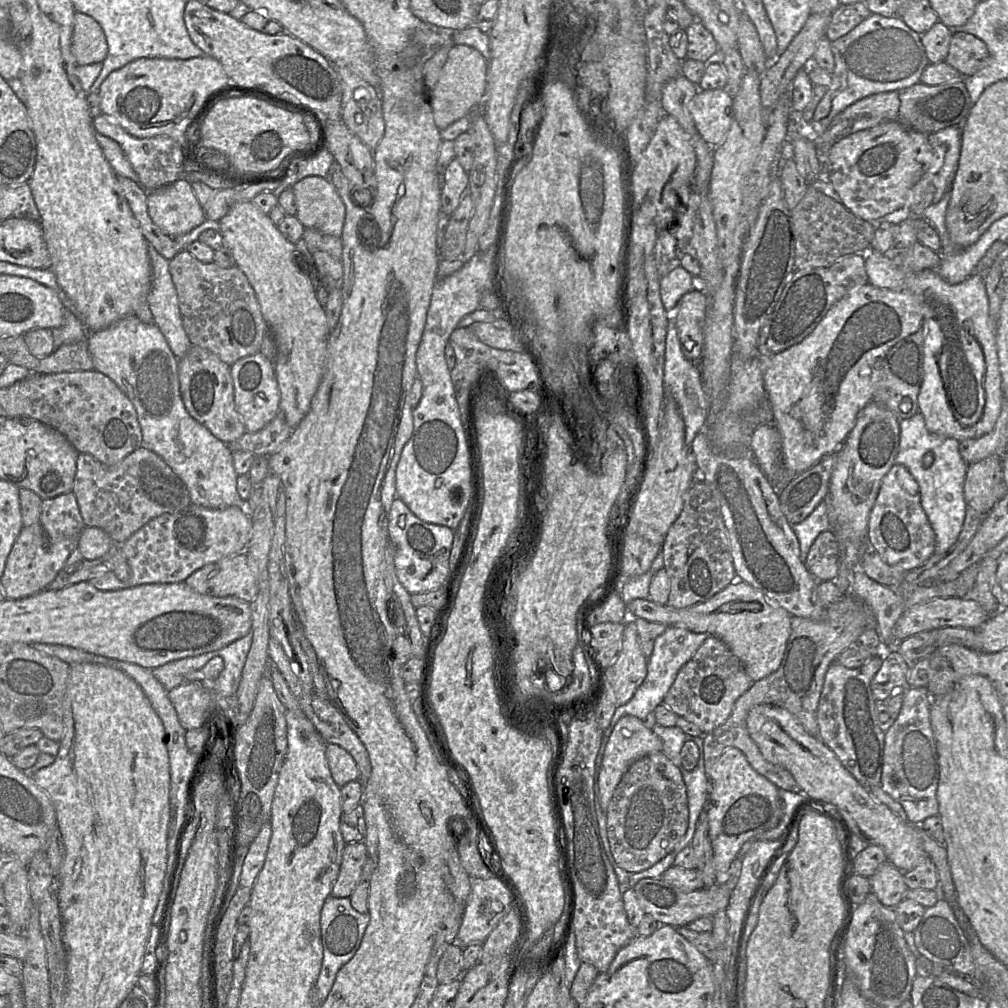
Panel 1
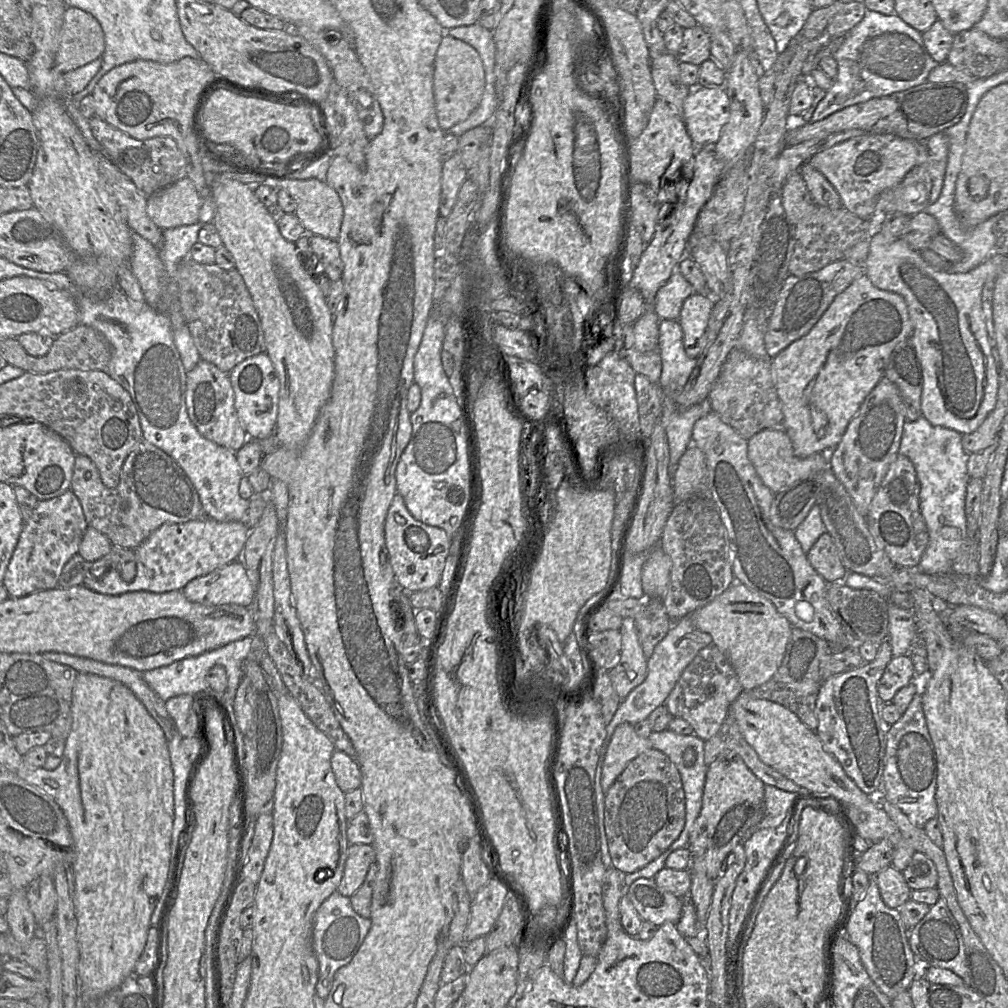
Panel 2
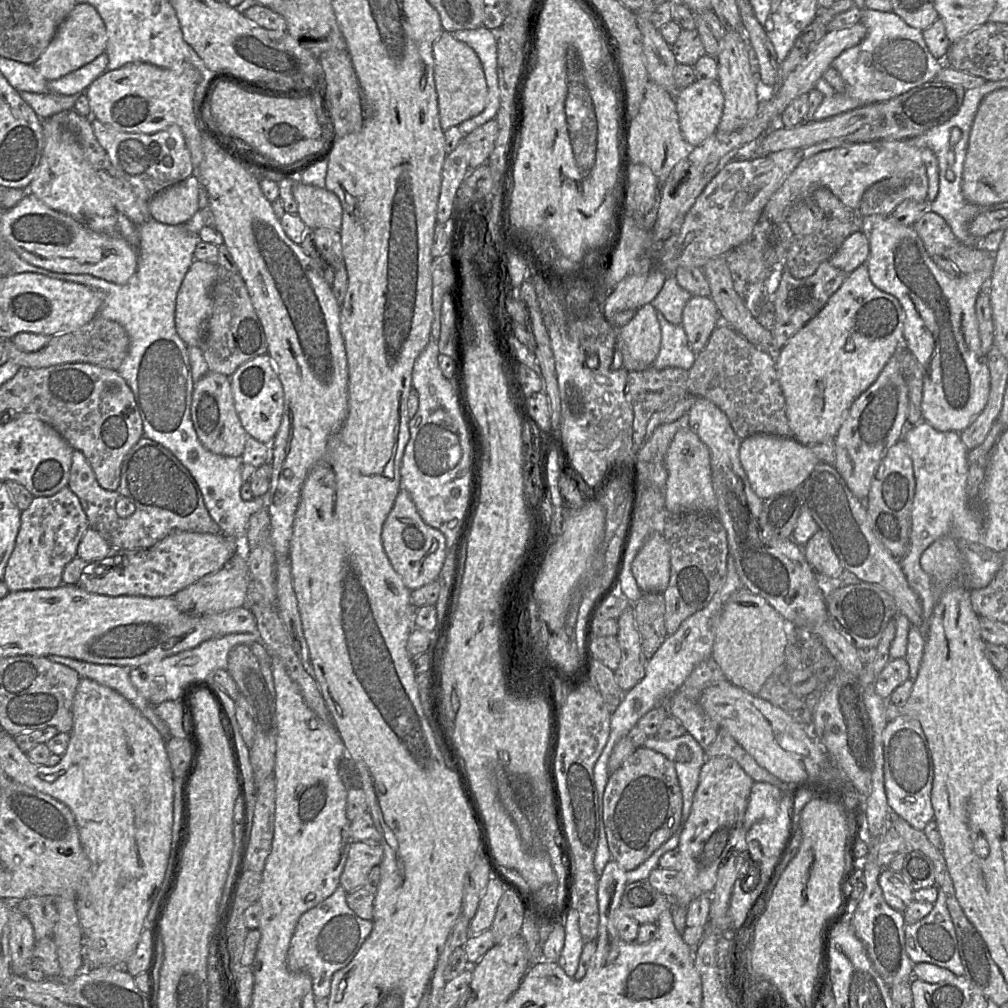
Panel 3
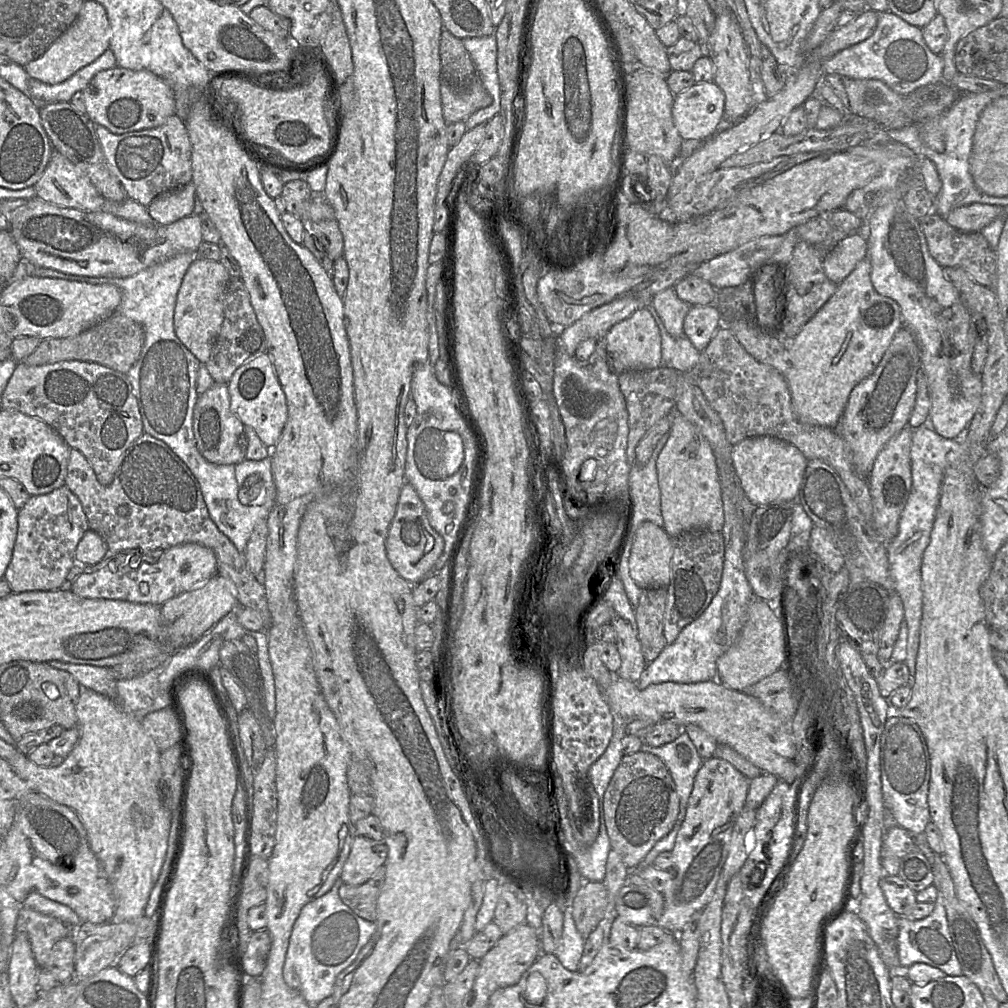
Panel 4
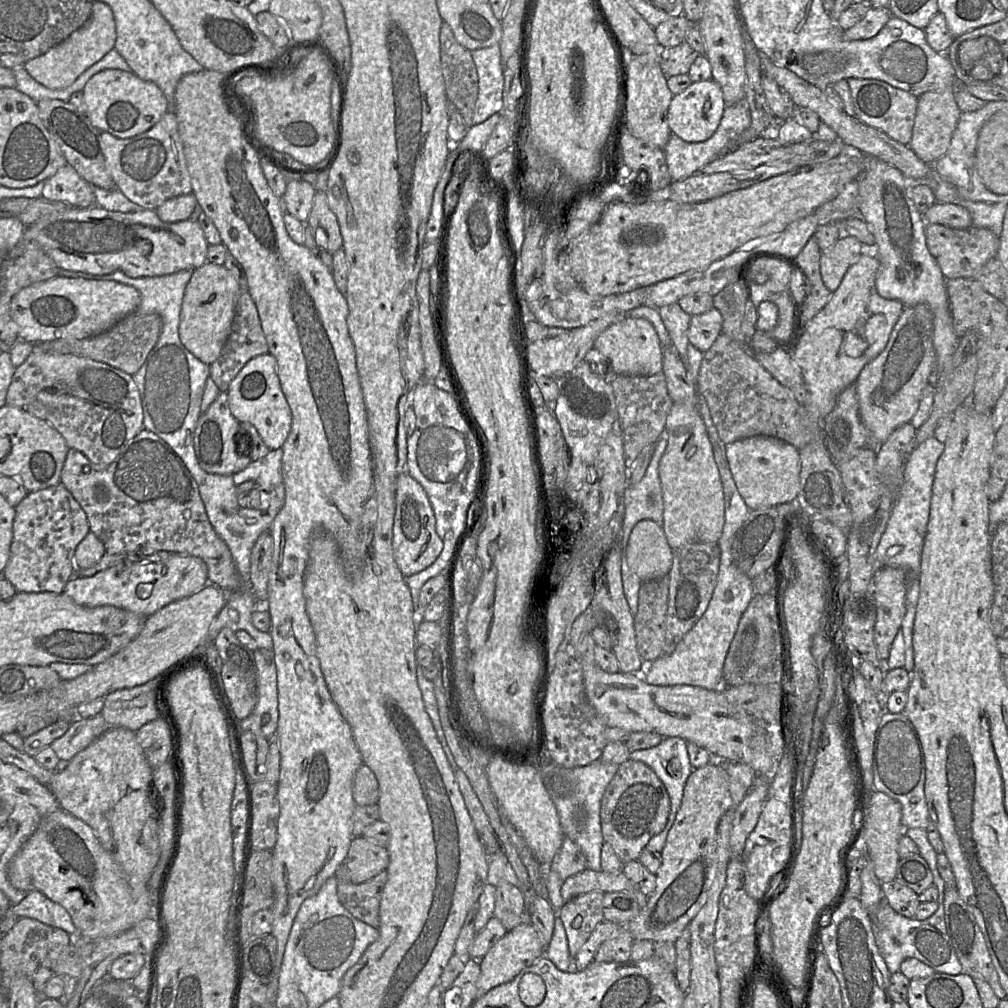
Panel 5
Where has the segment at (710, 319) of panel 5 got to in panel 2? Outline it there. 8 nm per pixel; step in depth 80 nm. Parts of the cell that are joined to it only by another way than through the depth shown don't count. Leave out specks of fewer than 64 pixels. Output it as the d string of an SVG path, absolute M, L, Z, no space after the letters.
M694 293L682 305L678 322L690 358L697 359L707 348L707 328L714 303L715 299L708 293Z

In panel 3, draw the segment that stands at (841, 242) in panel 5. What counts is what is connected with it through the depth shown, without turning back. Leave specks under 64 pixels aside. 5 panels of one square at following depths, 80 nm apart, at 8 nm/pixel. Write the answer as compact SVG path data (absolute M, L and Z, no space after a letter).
M861 231L855 232L844 240L829 259L829 263L849 274L862 264L865 264L869 254L870 247L867 236Z

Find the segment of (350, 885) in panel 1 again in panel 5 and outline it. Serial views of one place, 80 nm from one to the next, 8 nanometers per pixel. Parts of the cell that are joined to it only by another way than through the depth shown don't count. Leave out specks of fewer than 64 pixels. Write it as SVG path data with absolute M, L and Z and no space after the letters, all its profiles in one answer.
M355 836L350 842L343 864L350 881L360 884L387 870L389 853L386 846L364 836Z

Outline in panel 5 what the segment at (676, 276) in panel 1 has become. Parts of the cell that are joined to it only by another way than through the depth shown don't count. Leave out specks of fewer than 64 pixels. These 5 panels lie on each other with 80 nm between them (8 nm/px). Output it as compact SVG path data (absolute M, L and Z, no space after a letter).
M678 302L663 306L658 311L670 336L672 346L686 368L688 328L691 316L682 310Z

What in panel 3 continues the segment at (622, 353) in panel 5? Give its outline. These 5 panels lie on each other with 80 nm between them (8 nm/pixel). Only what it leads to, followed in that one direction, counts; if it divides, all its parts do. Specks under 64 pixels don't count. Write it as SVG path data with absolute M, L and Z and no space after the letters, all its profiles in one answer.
M652 304L636 310L634 317L618 329L616 349L625 345L629 355L644 365L652 366L661 345L661 328Z

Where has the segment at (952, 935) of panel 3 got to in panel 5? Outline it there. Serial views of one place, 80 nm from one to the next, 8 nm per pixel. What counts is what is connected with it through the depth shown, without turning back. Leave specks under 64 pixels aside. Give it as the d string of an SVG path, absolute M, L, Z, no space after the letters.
M923 828L905 829L904 833L909 836L918 846L919 855L928 863L933 874L933 884L936 885L938 896L938 909L927 919L917 920L915 917L908 918L898 914L889 905L887 899L882 896L877 908L874 910L873 933L879 953L883 957L891 974L900 971L900 965L906 958L916 958L933 968L936 972L957 975L963 972L955 950L947 934L944 920L944 892L945 882L937 867L937 853L929 842L927 831Z

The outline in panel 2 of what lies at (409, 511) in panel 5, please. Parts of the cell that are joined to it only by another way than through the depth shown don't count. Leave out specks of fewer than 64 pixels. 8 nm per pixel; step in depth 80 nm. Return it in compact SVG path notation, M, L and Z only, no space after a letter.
M395 494L385 519L385 543L390 563L398 583L408 593L438 586L451 538L439 528L415 519L407 509L402 496Z

